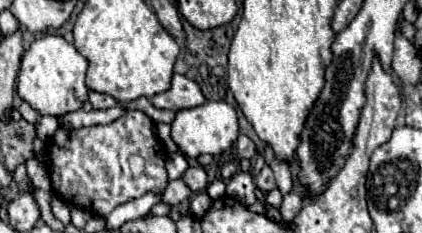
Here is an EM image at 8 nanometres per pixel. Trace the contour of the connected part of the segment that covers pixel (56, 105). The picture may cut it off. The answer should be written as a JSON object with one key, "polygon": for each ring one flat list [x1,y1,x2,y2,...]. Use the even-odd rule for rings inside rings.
{"polygon":[[45,33,23,51,17,75,17,93,41,115,63,117,71,111,79,111,81,105,87,101,85,73,87,73,87,59,61,35]]}

